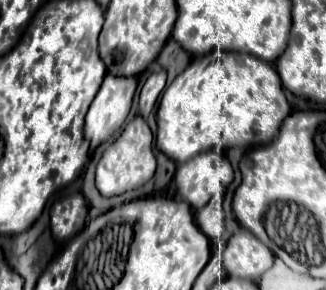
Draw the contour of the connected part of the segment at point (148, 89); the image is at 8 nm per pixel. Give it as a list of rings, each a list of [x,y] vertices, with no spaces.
[[[154,68],[146,80],[144,80],[144,86],[140,90],[140,96],[138,96],[138,108],[140,108],[140,114],[146,118],[150,114],[150,110],[154,108],[160,92],[164,90],[164,84],[166,84],[166,70],[164,68]]]

